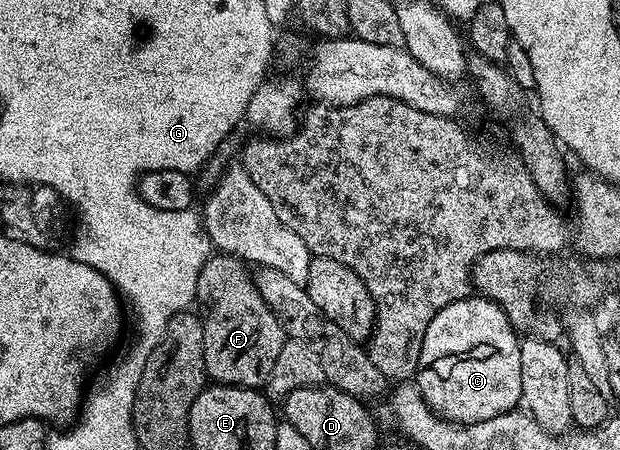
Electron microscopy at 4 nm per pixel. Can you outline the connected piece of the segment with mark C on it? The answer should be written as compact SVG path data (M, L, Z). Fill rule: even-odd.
M469 295L463 297L461 301L450 303L430 319L430 327L426 327L426 335L422 339L422 355L418 359L418 372L414 378L414 384L419 389L422 399L432 410L447 421L452 421L455 425L469 425L470 423L482 423L486 419L494 419L494 415L513 412L521 404L522 395L522 355L520 354L521 338L518 336L511 323L506 319L500 305L488 301L479 295Z

